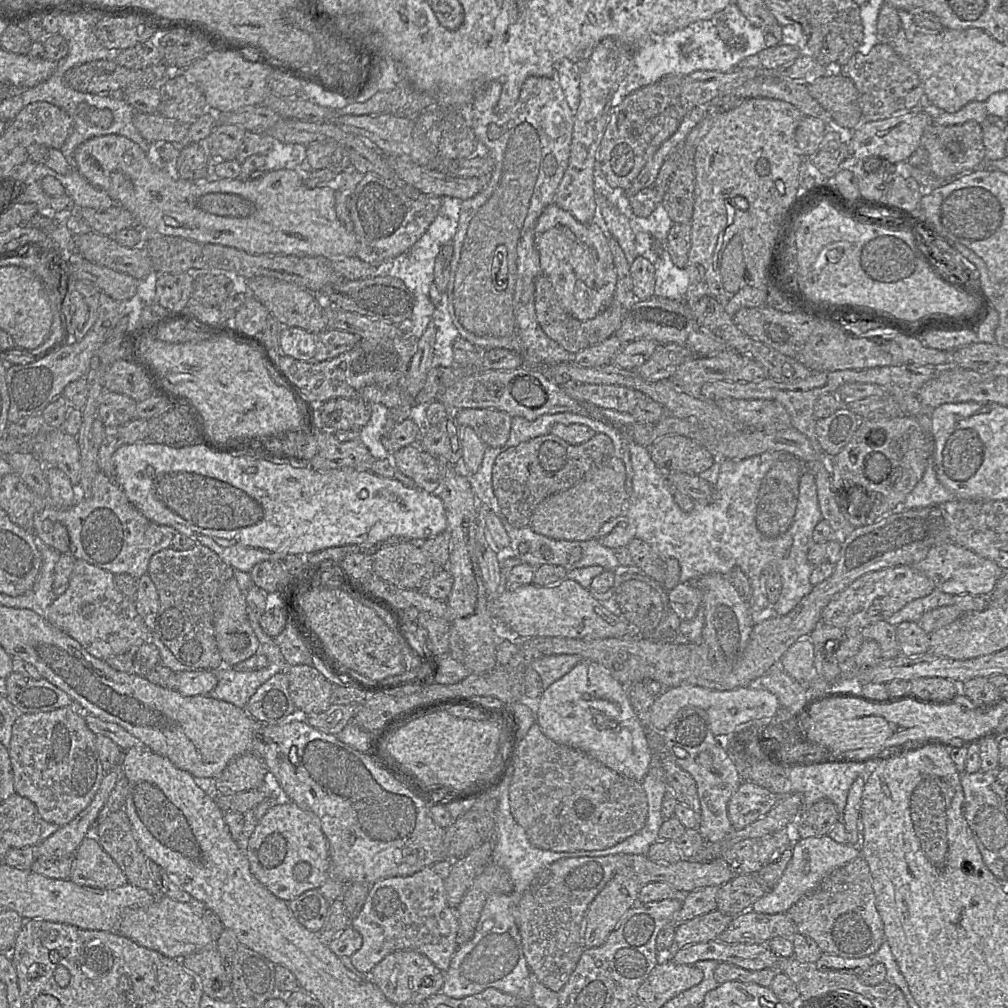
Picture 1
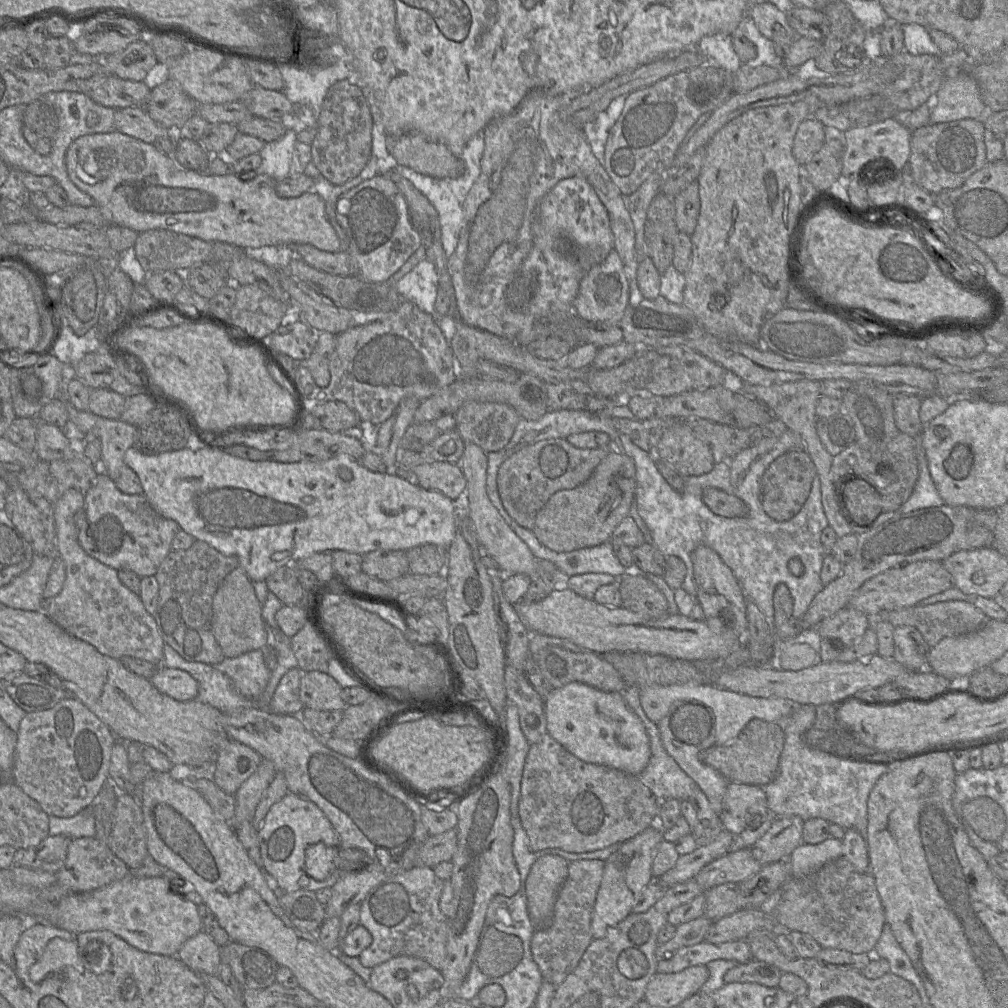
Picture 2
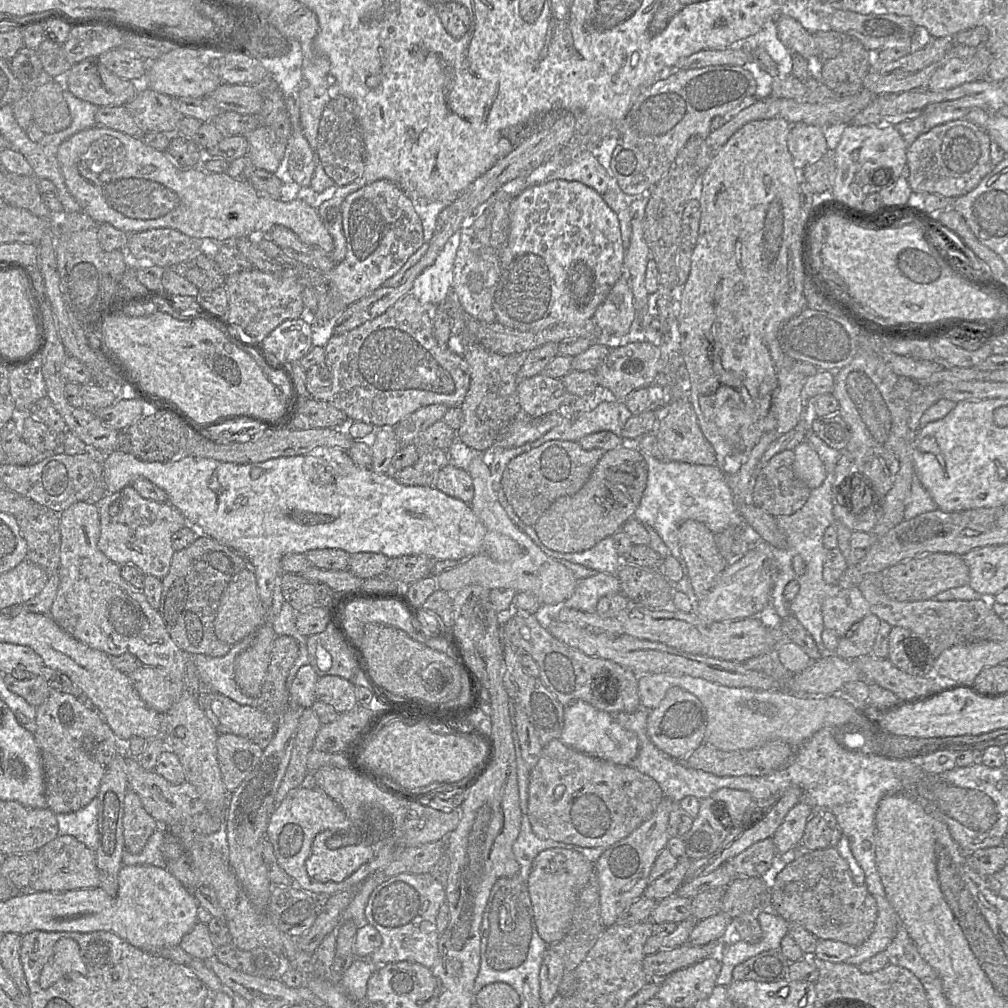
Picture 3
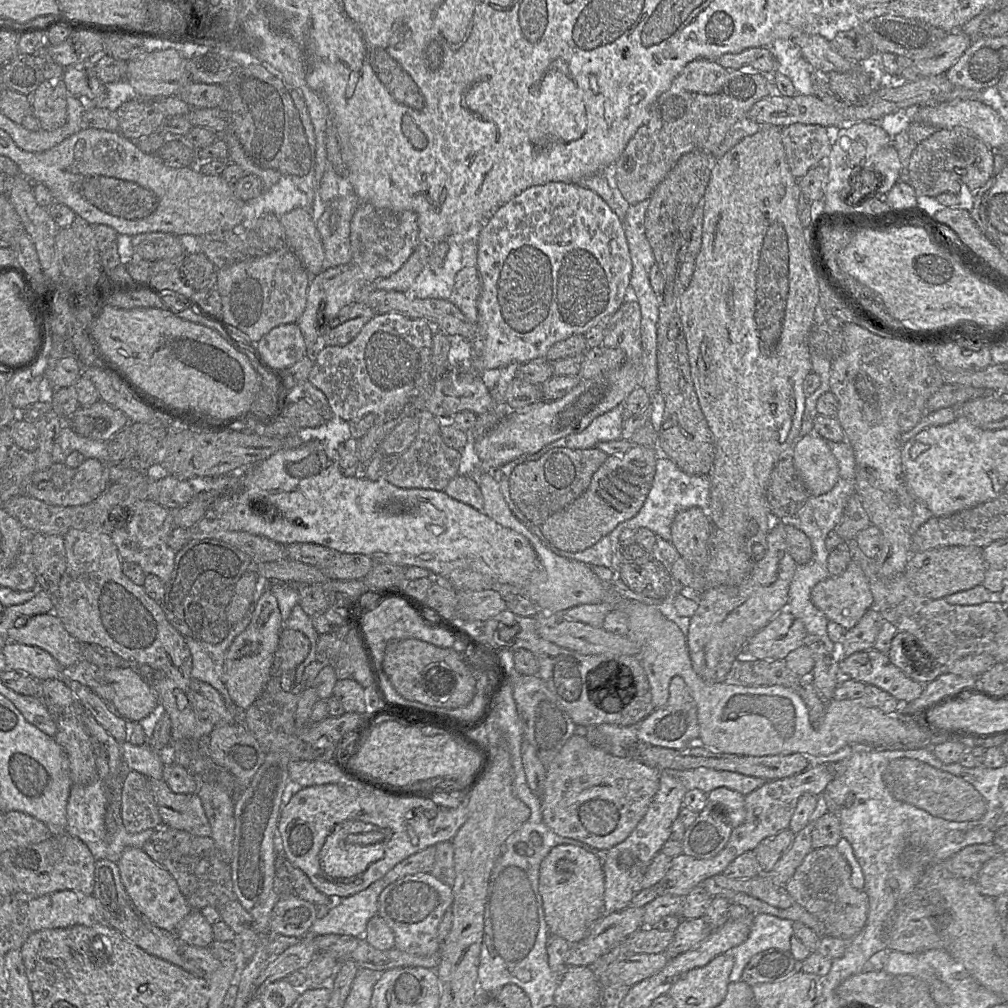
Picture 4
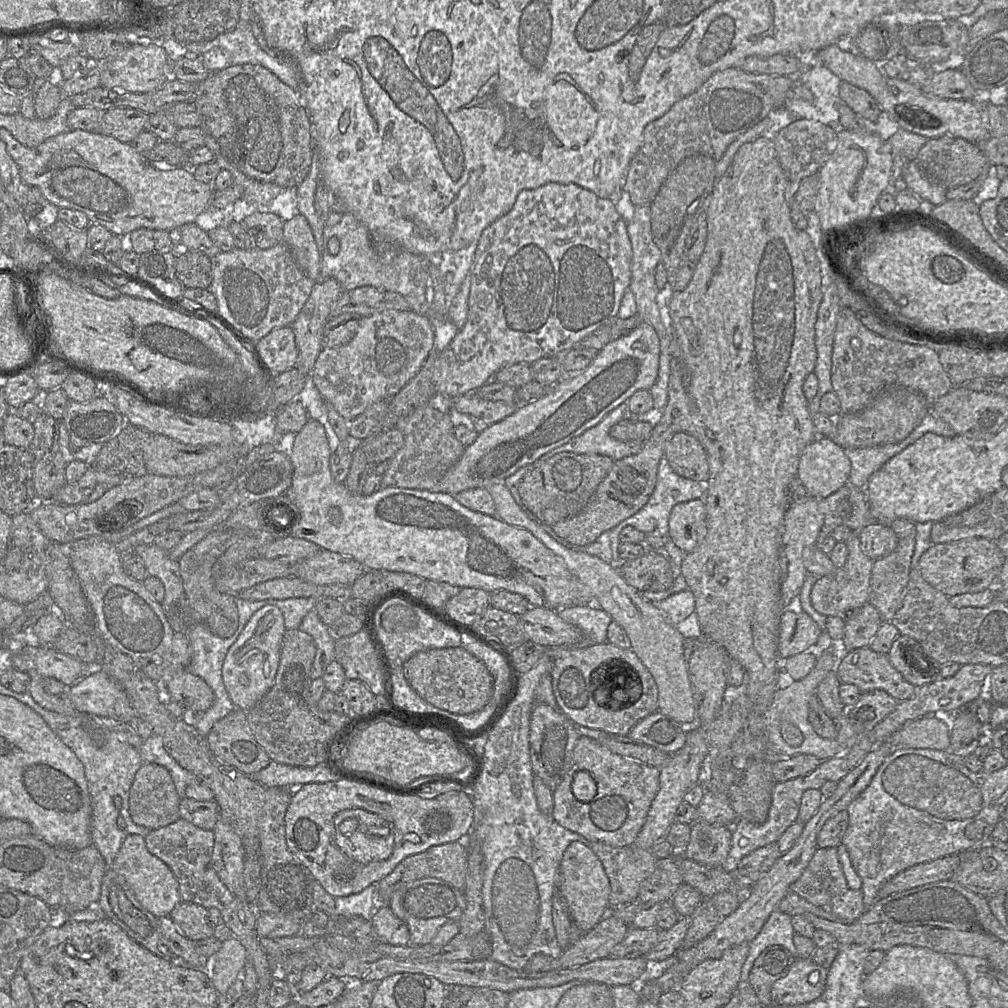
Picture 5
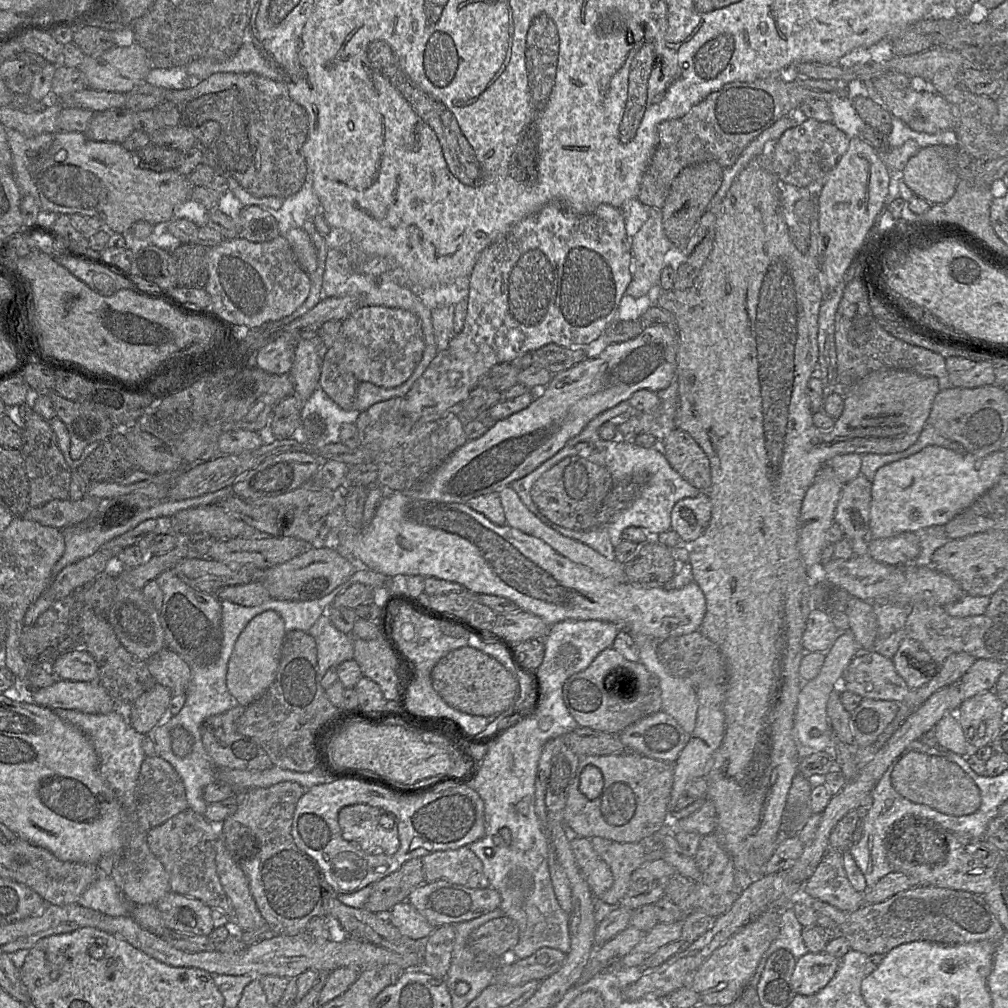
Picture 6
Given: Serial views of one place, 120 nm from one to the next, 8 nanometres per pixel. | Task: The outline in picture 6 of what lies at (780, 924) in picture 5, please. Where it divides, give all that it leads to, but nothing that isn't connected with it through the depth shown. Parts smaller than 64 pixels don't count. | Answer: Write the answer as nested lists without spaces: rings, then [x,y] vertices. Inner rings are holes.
[[[786,906],[781,911],[782,927],[777,938],[762,955],[756,971],[749,984],[756,988],[768,958],[778,949],[786,949],[791,952],[796,960],[808,953],[808,949],[802,938],[803,926],[797,920],[791,906]]]

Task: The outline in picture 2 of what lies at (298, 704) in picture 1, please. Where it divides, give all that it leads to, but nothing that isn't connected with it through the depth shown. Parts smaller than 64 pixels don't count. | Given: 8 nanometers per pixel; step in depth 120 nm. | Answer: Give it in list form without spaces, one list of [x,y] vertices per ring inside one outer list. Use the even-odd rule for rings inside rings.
[[[303,672],[299,696],[305,708],[320,711],[344,710],[347,704],[341,698],[341,685],[328,673]]]

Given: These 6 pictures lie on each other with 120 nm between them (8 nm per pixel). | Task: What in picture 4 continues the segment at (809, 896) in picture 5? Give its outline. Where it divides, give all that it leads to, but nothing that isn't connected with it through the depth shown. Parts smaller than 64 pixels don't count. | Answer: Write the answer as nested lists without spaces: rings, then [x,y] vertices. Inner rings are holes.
[[[837,847],[812,849],[796,869],[792,878],[784,885],[790,896],[825,927],[825,935],[850,941],[865,926],[869,900],[864,890],[858,890],[851,883],[851,868]]]

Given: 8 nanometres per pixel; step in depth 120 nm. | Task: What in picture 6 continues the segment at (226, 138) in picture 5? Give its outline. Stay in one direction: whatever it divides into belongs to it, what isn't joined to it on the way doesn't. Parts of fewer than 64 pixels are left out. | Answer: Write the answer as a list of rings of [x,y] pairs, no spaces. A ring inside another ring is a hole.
[[[218,72],[201,81],[194,87],[183,90],[166,90],[166,101],[174,103],[180,112],[180,125],[188,129],[201,143],[214,155],[214,160],[223,171],[232,176],[247,192],[255,197],[275,196],[287,198],[296,194],[305,182],[307,175],[307,164],[302,152],[302,146],[307,138],[308,117],[303,107],[291,99],[285,84],[281,81],[274,81],[255,73],[230,73]]]

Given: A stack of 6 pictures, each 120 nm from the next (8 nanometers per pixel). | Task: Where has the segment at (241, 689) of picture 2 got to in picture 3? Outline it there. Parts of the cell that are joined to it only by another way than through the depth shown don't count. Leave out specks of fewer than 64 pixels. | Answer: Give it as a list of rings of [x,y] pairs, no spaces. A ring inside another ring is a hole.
[[[254,634],[232,645],[223,657],[210,657],[203,654],[191,656],[204,690],[222,694],[240,705],[257,708],[257,699],[244,694],[235,681],[235,661],[253,644]]]

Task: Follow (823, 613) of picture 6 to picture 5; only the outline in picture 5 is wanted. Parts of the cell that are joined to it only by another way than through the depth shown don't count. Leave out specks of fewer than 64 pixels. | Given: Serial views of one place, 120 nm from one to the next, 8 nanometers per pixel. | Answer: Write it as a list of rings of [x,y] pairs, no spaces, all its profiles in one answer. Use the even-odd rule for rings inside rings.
[[[794,605],[780,616],[778,654],[781,661],[822,642],[822,630],[805,612]]]

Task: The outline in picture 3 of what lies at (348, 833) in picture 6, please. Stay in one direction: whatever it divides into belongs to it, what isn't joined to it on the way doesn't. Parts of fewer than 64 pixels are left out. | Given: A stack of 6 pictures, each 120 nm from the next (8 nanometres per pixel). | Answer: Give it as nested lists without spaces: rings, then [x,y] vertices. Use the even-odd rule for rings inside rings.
[[[324,830],[318,833],[312,842],[311,853],[306,860],[305,867],[308,875],[315,881],[322,883],[342,881],[345,877],[362,869],[372,858],[373,847],[371,842],[374,840],[371,839],[367,843],[344,846],[335,850],[329,849],[327,841],[337,832],[339,831]]]

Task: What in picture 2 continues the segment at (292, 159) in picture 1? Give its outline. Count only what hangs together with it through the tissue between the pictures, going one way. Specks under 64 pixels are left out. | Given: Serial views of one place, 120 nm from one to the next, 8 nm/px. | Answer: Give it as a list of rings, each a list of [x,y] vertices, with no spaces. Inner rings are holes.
[[[287,130],[280,139],[265,143],[260,150],[262,163],[257,169],[257,174],[268,175],[275,181],[281,181],[289,176],[289,169],[297,134]]]

